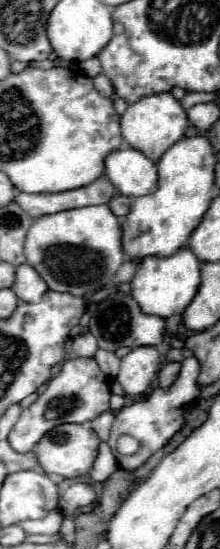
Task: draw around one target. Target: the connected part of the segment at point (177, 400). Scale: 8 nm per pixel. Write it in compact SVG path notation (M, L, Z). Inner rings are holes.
M192 356L192 358L184 358L182 364L180 364L180 374L178 378L174 380L174 384L170 388L156 388L148 398L146 402L134 402L132 406L126 406L122 408L116 418L114 418L114 424L112 424L112 434L110 434L110 440L108 440L108 446L112 448L112 452L116 454L118 458L118 464L122 468L128 468L128 470L134 470L138 466L142 466L154 452L158 452L182 426L184 426L184 414L182 414L182 406L184 404L190 404L198 394L200 394L200 388L196 384L196 378L200 374L200 362ZM122 434L128 434L128 436L134 436L138 442L140 442L140 448L136 454L132 456L122 456L116 452L116 440L122 436Z

